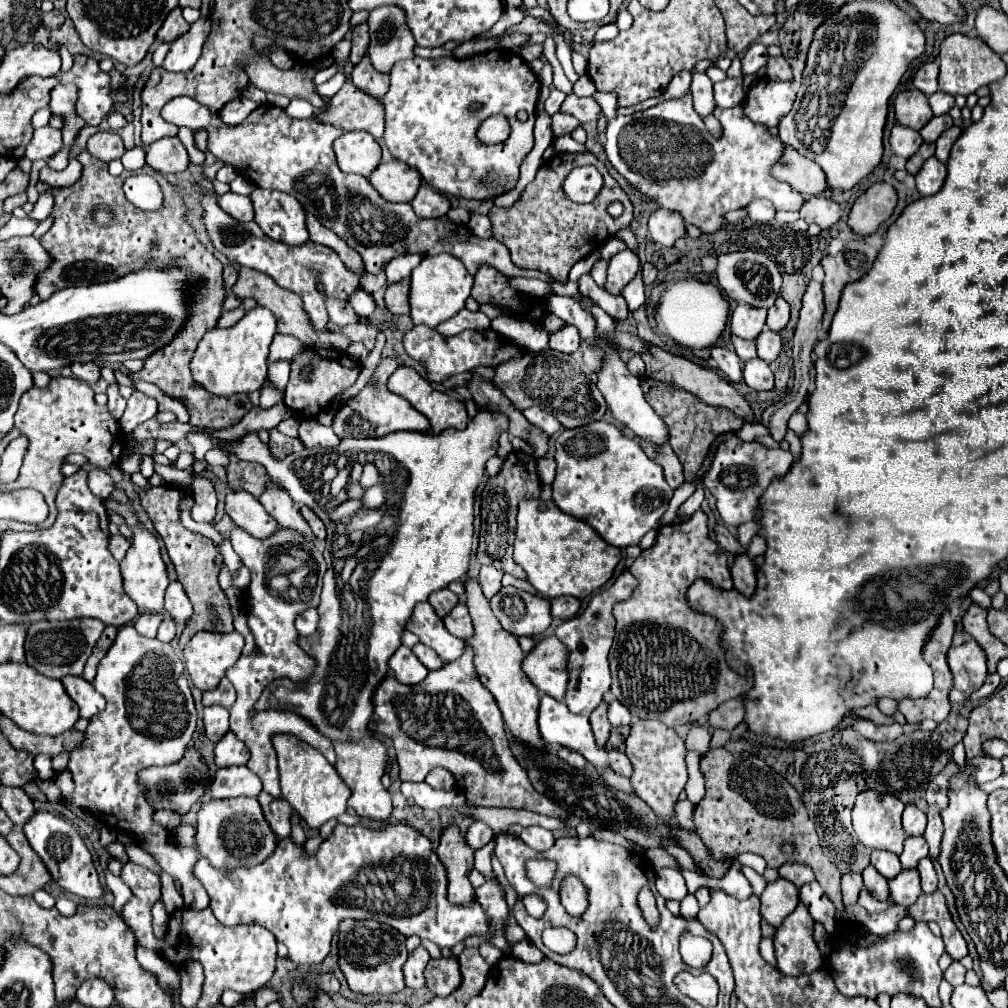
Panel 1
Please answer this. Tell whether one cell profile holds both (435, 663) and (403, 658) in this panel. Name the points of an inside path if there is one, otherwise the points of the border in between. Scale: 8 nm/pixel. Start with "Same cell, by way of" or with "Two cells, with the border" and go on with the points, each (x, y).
Two cells, with the border (412, 649), (412, 651), (415, 653), (415, 656), (417, 656), (417, 658), (423, 663), (423, 666), (425, 666), (425, 668), (428, 668), (430, 671)

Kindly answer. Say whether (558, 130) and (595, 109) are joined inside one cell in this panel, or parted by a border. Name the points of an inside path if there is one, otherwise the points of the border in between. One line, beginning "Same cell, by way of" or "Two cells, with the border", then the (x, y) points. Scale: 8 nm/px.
Two cells, with the border (560, 111), (563, 111), (565, 114), (570, 114), (571, 116), (577, 118), (581, 126)

